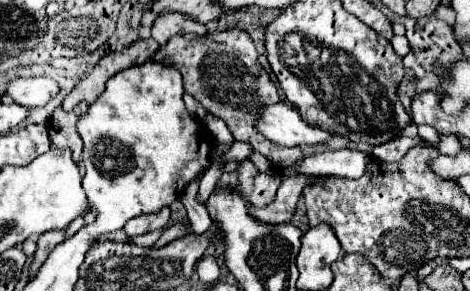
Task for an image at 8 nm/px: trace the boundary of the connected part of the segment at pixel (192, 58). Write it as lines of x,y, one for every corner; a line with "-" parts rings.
226,30
206,36
174,36
156,52
156,56
160,56
158,62
162,62
164,66
174,66
182,74
184,90
192,94
208,114
222,118
236,140
250,144
278,170
292,168
304,158
302,148
278,146
272,140
264,138
256,128
260,106
280,102
280,94
276,84
260,66
258,52
246,32

